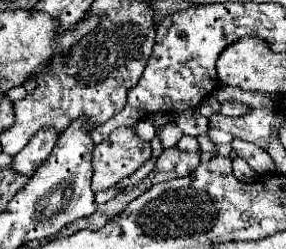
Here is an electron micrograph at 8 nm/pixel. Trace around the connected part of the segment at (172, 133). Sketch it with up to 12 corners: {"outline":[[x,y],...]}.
{"outline":[[178,126],[158,128],[162,148],[172,148],[182,138]]}

